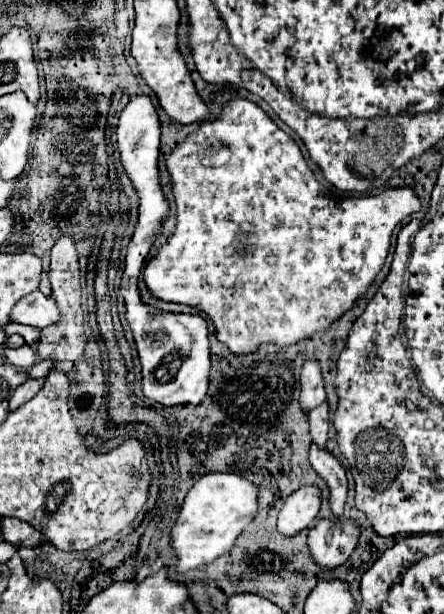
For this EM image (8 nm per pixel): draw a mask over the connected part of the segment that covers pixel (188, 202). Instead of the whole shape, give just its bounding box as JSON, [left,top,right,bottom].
[143,99,419,355]

